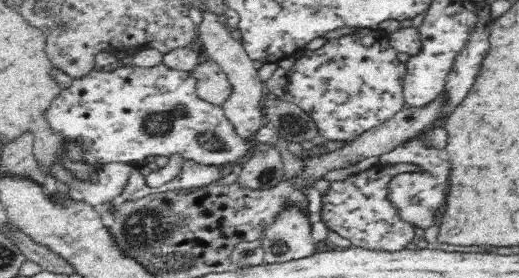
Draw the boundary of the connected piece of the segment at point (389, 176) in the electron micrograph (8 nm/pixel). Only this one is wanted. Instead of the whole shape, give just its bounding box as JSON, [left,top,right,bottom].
[321,164,417,251]

